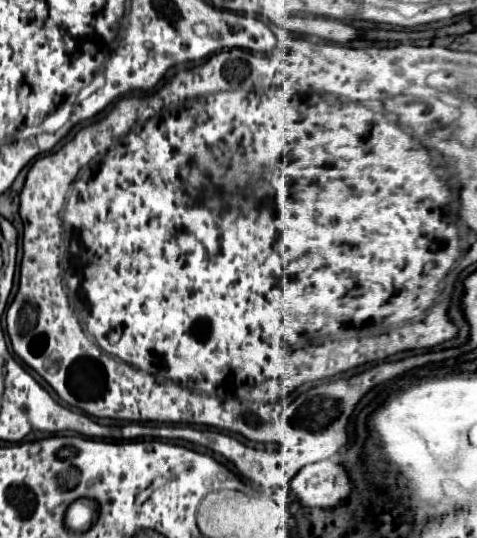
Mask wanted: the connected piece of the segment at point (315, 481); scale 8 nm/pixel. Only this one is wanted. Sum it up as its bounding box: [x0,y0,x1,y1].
[292,460,354,510]

